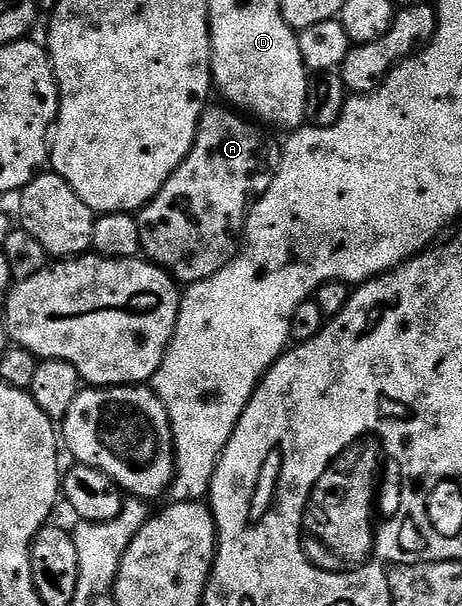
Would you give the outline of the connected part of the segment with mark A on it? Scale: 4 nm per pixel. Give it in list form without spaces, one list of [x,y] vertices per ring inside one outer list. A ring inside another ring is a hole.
[[[206,107],[205,113],[201,115],[197,137],[187,158],[165,183],[163,190],[159,190],[157,197],[136,213],[141,252],[181,282],[211,278],[233,261],[243,243],[245,217],[251,201],[269,189],[281,165],[282,145],[276,144],[264,127],[258,126],[232,107],[213,107]]]

